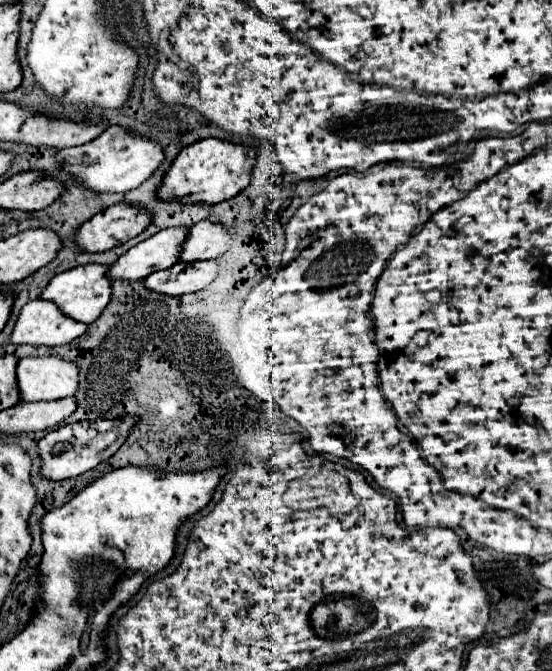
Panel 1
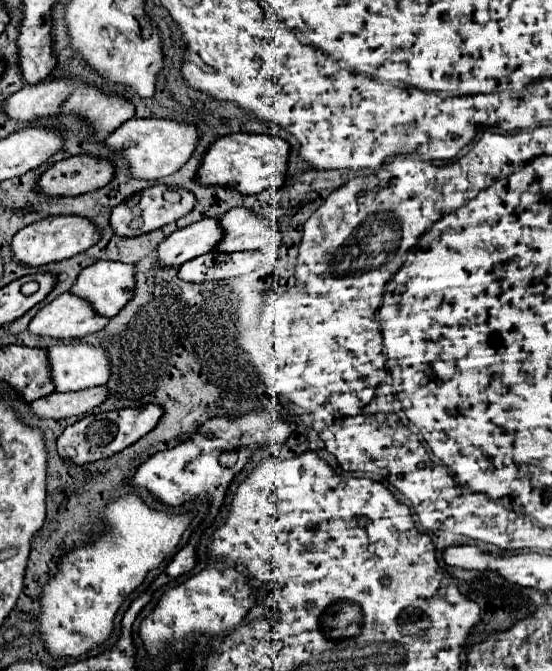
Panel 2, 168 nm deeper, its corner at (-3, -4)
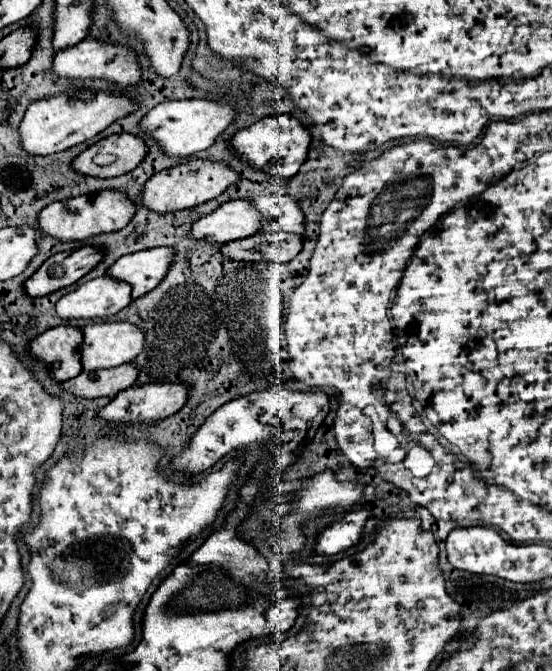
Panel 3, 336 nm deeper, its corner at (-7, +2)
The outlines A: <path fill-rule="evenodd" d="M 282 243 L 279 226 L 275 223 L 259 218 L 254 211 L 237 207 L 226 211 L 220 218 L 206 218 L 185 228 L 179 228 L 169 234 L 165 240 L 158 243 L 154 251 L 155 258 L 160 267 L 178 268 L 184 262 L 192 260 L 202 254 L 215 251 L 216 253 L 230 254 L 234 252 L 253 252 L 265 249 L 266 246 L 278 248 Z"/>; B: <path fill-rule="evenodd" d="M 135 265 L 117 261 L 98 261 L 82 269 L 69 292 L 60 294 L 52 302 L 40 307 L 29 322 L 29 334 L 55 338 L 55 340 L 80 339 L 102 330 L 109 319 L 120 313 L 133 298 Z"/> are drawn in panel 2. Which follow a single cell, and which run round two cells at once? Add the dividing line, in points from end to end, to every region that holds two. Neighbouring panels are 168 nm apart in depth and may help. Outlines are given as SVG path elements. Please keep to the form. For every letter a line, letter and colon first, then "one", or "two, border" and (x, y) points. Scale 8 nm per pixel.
A: two, border (217, 219), (221, 229), (221, 238), (213, 248), (214, 250)
B: two, border (68, 292), (85, 299), (97, 313), (109, 318)

